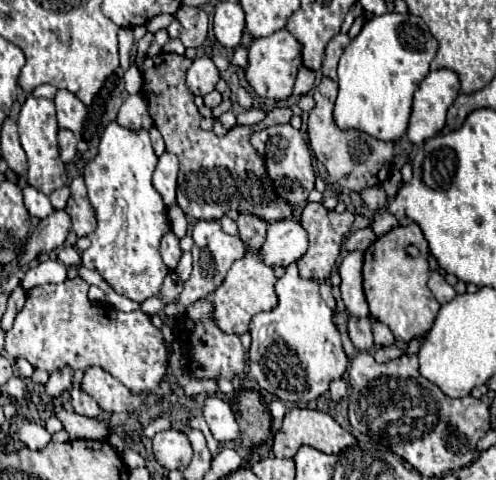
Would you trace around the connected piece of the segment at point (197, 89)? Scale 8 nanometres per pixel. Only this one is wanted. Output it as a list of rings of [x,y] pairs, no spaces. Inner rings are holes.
[[[203,55],[203,57],[197,57],[193,59],[193,65],[185,71],[185,83],[187,83],[187,89],[193,93],[193,95],[207,95],[215,89],[215,83],[219,81],[219,71],[213,63],[211,57]]]

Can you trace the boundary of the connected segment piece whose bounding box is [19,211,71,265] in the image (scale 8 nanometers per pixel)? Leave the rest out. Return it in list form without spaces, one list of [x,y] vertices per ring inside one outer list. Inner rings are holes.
[[[53,211],[47,219],[39,221],[39,225],[33,229],[31,239],[19,257],[21,265],[31,263],[39,253],[49,253],[57,247],[61,247],[71,231],[71,217],[67,211]]]

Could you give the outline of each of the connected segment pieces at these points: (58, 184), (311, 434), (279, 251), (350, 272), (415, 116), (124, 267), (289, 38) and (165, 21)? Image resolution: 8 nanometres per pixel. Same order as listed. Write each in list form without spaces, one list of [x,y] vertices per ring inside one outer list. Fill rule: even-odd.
[[[29,95],[25,99],[25,103],[21,105],[21,115],[19,115],[17,127],[19,127],[21,145],[29,159],[29,173],[25,175],[27,183],[45,195],[53,193],[55,189],[61,189],[67,183],[67,173],[65,173],[65,165],[59,159],[59,149],[57,149],[59,127],[57,127],[57,119],[55,119],[53,101],[45,99],[45,97]]]
[[[291,409],[285,413],[285,419],[283,419],[283,425],[273,438],[273,453],[275,457],[281,459],[293,458],[293,455],[297,453],[297,449],[301,445],[309,445],[309,447],[315,447],[323,453],[339,453],[351,445],[355,445],[355,437],[345,431],[331,415],[327,413],[321,413],[321,411],[313,411],[313,409]]]
[[[283,219],[269,223],[267,239],[259,251],[257,259],[269,267],[287,267],[295,263],[307,251],[307,233],[295,219]]]
[[[361,251],[347,253],[347,257],[341,261],[341,267],[339,267],[341,299],[347,307],[347,311],[355,317],[367,317],[369,315],[365,293],[363,293],[361,267],[363,267],[363,253]]]
[[[451,69],[431,71],[417,87],[407,129],[411,143],[419,145],[445,127],[445,115],[459,95],[459,77]]]
[[[115,121],[107,125],[97,155],[85,165],[89,201],[97,211],[97,229],[89,235],[91,247],[83,251],[81,263],[95,269],[107,285],[131,301],[159,297],[169,267],[161,261],[159,241],[169,231],[167,207],[151,183],[157,165],[147,131],[129,131]]]
[[[281,29],[265,39],[255,39],[249,47],[249,67],[247,67],[247,81],[255,89],[257,95],[267,99],[289,99],[295,83],[297,69],[301,65],[301,45],[297,39],[287,31]]]
[[[157,15],[157,17],[153,17],[151,21],[147,21],[147,23],[145,23],[145,27],[147,27],[147,31],[155,33],[155,31],[159,31],[159,29],[169,27],[169,23],[171,23],[171,21],[173,21],[173,17],[171,17],[171,15]]]

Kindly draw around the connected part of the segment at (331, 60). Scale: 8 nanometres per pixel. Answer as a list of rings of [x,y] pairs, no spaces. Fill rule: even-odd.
[[[339,33],[337,37],[333,37],[333,41],[329,41],[327,49],[325,49],[325,57],[323,57],[323,75],[329,77],[329,79],[337,79],[337,63],[339,63],[339,57],[343,53],[343,49],[349,45],[349,35],[343,35]]]

